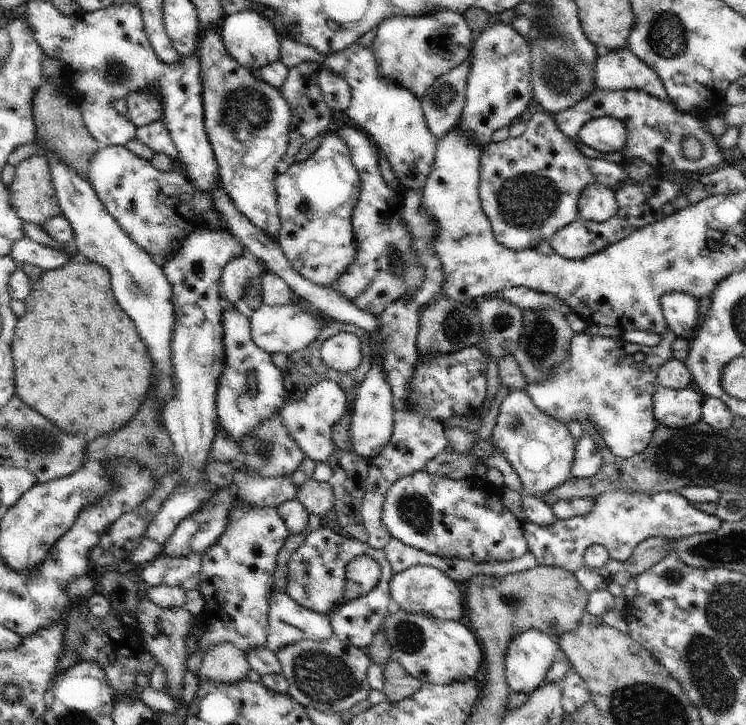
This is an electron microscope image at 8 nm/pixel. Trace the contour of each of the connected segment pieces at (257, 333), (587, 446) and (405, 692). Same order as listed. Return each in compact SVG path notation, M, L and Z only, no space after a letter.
M297 304L289 305L260 305L255 311L249 312L251 320L251 337L258 348L268 354L286 353L287 355L298 352L309 345L324 326L324 321L319 315L302 310Z
M583 434L575 443L575 455L570 479L585 479L598 474L602 468L603 456L588 434Z
M389 660L383 665L383 669L385 685L382 691L391 703L396 704L405 698L410 698L424 683L419 678L408 674L398 661Z

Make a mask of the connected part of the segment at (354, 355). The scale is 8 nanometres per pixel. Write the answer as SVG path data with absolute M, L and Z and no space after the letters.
M341 331L326 339L320 348L320 358L336 371L347 373L361 361L362 343L354 333Z

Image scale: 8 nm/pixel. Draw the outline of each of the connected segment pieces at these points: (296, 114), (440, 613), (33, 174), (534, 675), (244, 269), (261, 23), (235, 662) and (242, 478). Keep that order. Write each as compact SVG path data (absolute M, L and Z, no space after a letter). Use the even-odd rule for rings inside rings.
M303 62L297 67L289 69L286 82L279 90L281 95L289 102L291 119L289 124L289 141L286 152L281 158L281 167L284 169L295 163L296 153L306 141L311 141L318 134L327 133L326 129L332 120L332 111L324 102L323 94L318 82L321 65L313 62Z
M416 565L393 575L389 582L389 595L395 608L413 615L426 615L433 619L456 622L465 615L466 602L462 586L439 568L430 565Z
M42 153L25 159L16 167L12 184L8 188L10 204L21 221L42 226L44 222L61 214L51 177L51 166Z
M530 629L512 639L505 660L505 677L512 693L531 695L558 660L558 644L543 632Z
M250 251L244 252L238 258L228 261L221 272L221 284L219 285L219 295L221 305L236 305L238 308L245 309L243 298L245 290L249 289L249 282L253 281L258 275L263 275L258 258Z
M256 10L242 11L230 16L223 16L218 33L229 55L241 66L246 67L253 75L265 66L276 62L280 56L281 42L272 23Z
M223 642L204 653L198 678L233 683L244 680L250 669L247 656L236 646Z
M235 470L236 480L238 480L238 496L240 503L245 506L254 507L274 507L284 504L286 501L296 498L298 492L290 477L270 477L263 479L255 477L250 479L245 473Z

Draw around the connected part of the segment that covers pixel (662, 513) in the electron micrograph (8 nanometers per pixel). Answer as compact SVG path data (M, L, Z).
M610 491L594 500L593 510L587 515L558 520L551 527L541 527L526 520L523 533L538 565L562 567L571 573L584 566L586 549L601 544L608 549L609 558L626 562L635 546L650 537L678 540L700 533L713 533L721 527L721 518L692 506L688 499L676 493L645 495L630 491Z

